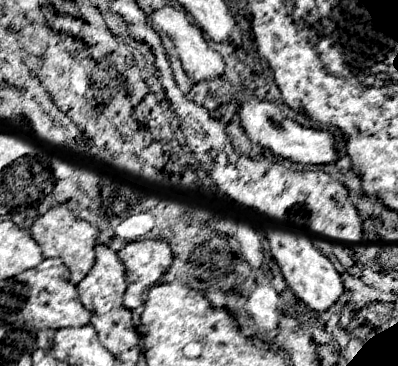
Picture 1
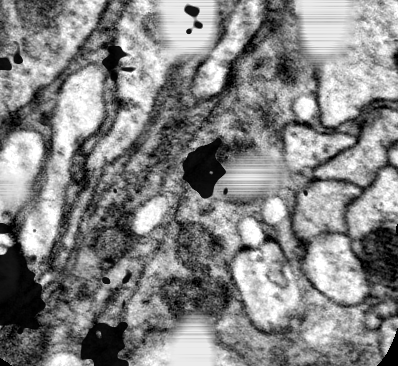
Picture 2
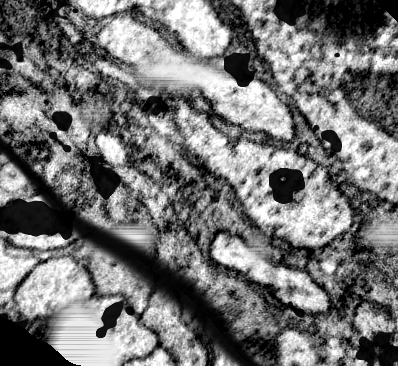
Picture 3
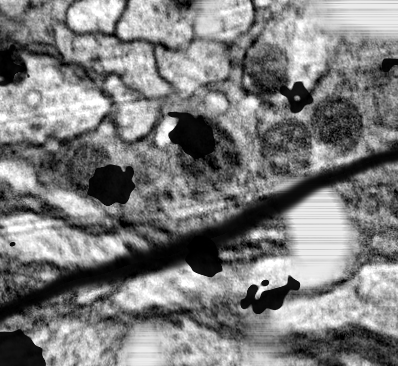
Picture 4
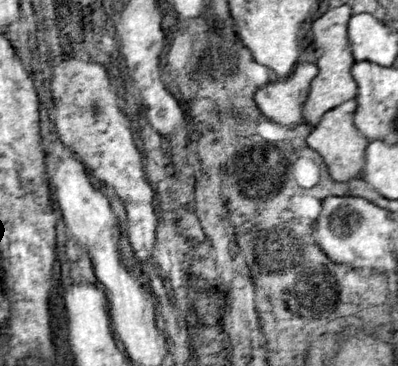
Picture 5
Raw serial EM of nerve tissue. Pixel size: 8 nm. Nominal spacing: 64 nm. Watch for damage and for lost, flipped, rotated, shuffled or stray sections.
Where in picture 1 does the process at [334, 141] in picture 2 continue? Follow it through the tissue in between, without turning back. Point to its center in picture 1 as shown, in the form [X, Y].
[147, 261]

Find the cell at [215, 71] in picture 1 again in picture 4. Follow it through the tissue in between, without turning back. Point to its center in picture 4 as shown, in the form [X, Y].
[183, 284]

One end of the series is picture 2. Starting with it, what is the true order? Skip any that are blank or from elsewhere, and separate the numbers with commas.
2, 3, 5, 4, 1

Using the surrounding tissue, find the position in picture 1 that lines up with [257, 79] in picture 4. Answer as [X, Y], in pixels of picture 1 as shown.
[42, 182]

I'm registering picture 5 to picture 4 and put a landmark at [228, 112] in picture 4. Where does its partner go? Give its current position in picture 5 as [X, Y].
[301, 188]

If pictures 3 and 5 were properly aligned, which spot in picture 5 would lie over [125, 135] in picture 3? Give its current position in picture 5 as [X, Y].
[197, 269]

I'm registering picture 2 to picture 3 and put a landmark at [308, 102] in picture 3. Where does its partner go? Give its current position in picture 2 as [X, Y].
[67, 41]

